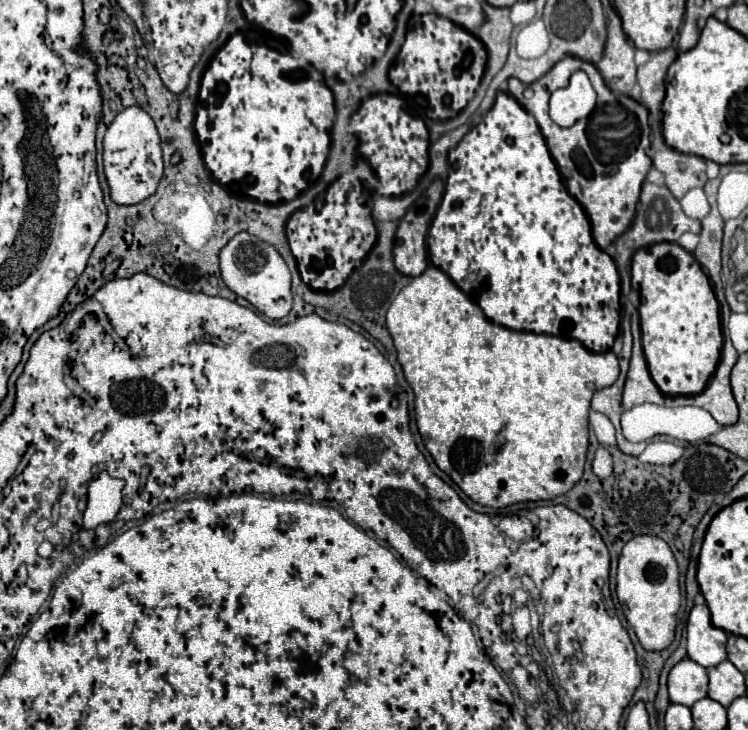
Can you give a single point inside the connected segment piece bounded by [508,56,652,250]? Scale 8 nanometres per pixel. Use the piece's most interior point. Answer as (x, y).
(602, 169)

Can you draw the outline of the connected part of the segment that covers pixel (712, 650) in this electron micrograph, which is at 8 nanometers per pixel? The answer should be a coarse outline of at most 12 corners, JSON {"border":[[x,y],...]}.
{"border":[[706,604],[688,616],[688,658],[704,668],[726,660],[728,634]]}

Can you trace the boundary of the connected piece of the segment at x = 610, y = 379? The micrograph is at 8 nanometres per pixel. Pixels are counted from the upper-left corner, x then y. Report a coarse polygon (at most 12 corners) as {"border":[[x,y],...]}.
{"border":[[434,266],[388,308],[436,466],[480,506],[582,478],[612,350],[496,326]]}

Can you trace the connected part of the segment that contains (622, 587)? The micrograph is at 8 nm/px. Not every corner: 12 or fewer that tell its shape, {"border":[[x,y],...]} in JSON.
{"border":[[634,536],[616,594],[644,650],[672,644],[682,594],[662,538]]}

